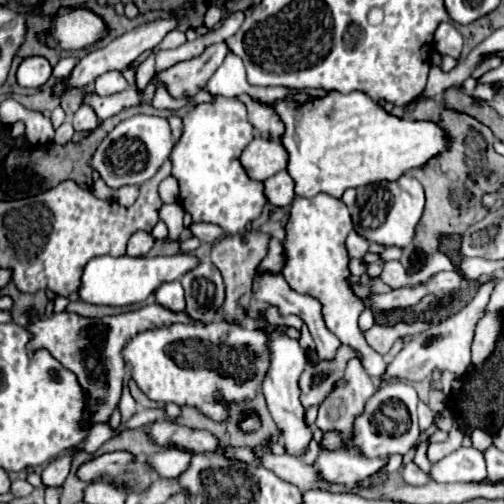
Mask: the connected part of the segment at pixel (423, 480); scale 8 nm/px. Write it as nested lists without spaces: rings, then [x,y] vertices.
[[[408,462],[404,468],[404,480],[412,486],[426,486],[430,482],[428,474],[424,470],[420,470],[414,462]]]

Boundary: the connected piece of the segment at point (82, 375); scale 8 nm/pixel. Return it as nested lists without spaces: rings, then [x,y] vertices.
[[[144,306],[134,312],[118,314],[118,316],[104,316],[104,318],[82,318],[72,312],[60,312],[52,314],[48,318],[34,318],[28,326],[34,340],[30,342],[30,350],[46,348],[56,360],[62,362],[64,368],[72,370],[82,388],[88,392],[88,406],[84,412],[84,418],[90,422],[108,422],[112,412],[118,408],[118,400],[122,394],[122,382],[126,376],[126,366],[122,360],[122,348],[128,342],[128,338],[144,332],[154,330],[160,326],[172,326],[172,324],[188,324],[192,318],[188,314],[172,314],[172,310],[164,310],[164,306]]]

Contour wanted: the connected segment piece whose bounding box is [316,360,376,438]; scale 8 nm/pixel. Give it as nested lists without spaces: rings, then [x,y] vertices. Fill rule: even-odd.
[[[350,360],[346,368],[346,384],[336,388],[318,410],[316,426],[324,430],[336,430],[340,438],[348,438],[352,434],[352,422],[356,414],[364,410],[368,398],[376,392],[372,378],[368,378],[360,360]]]

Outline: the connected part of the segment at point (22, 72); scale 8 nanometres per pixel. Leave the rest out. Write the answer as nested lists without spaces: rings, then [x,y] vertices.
[[[28,56],[16,70],[16,80],[24,88],[40,88],[52,74],[52,66],[42,56]]]

